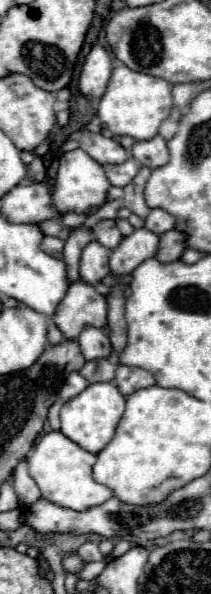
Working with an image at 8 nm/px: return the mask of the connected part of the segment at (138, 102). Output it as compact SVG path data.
M128 66L114 68L106 94L100 98L98 118L114 136L128 134L134 140L150 140L158 134L160 124L170 116L170 110L172 110L170 90L172 90L172 84L164 82L162 78L134 72Z

